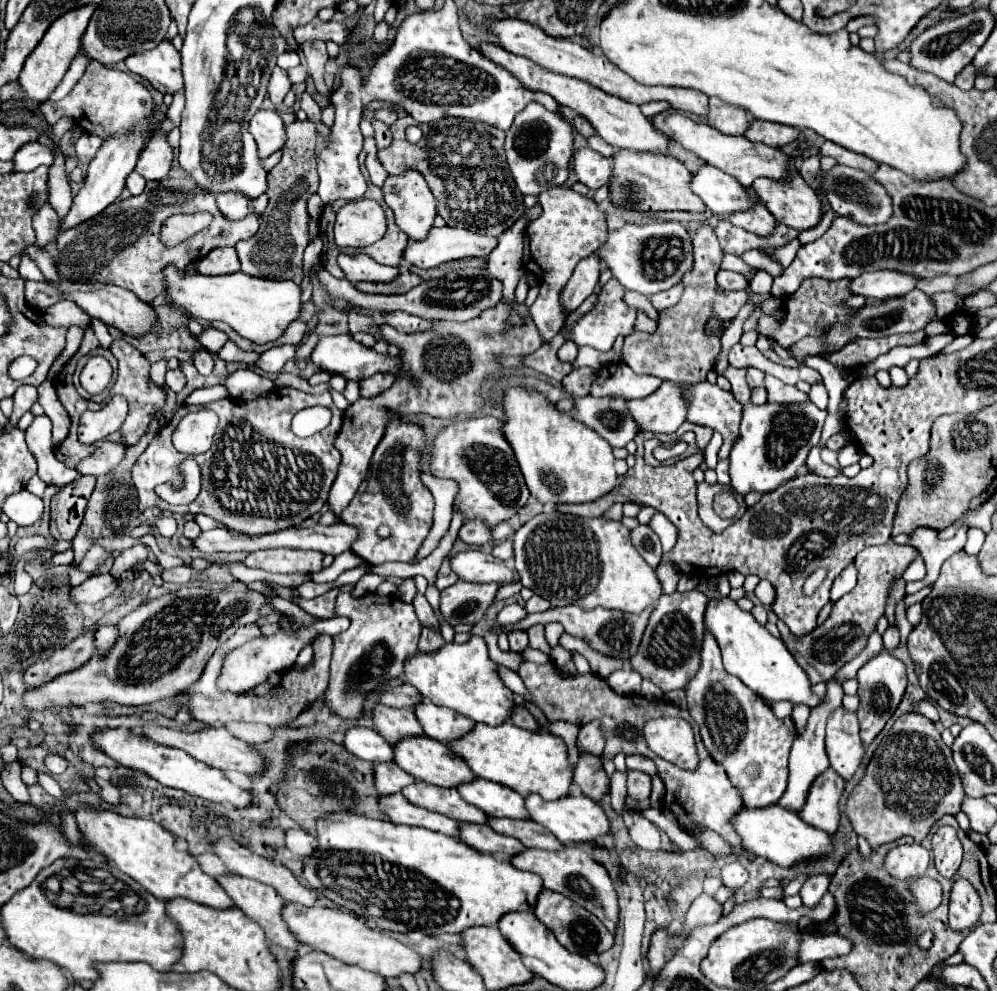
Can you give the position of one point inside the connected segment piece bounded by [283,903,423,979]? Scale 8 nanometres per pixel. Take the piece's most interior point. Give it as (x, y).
(338, 932)

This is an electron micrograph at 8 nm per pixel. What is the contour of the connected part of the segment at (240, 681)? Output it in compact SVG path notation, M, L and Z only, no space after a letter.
M285 613L279 615L279 621L277 621L279 623L279 631L277 633L273 633L269 637L263 635L263 637L251 639L249 643L241 645L241 647L235 647L233 651L229 651L225 655L225 661L223 661L219 679L217 679L217 687L219 687L221 693L245 693L245 691L257 687L257 683L269 679L271 673L289 669L295 663L299 651L305 645L311 645L317 635L329 635L329 637L333 637L337 633L343 633L349 627L349 625L341 625L341 623L339 625L337 623L323 623L321 619L317 619L313 625L299 625L299 623L295 623L295 619L291 615L285 615L285 619L289 621L289 627L291 627L291 631L287 631L283 627L283 623L281 623L283 615Z

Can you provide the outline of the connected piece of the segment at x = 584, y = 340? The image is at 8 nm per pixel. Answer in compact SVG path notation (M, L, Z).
M609 279L603 287L601 287L601 293L599 293L599 299L597 303L593 305L591 311L587 311L585 315L581 315L573 325L571 325L571 331L569 331L569 339L577 345L577 347L583 347L583 345L589 345L597 351L609 351L613 347L613 341L619 337L619 335L631 335L633 333L633 323L635 323L635 317L637 317L637 309L635 307L629 307L625 301L623 301L623 295L625 295L625 287L621 287L621 283L617 283L617 279Z

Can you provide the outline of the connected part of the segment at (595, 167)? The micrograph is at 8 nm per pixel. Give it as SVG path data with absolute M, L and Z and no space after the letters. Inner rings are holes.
M579 149L575 151L573 159L575 175L581 183L585 183L589 189L599 189L609 181L611 175L611 159L605 159L593 149Z

